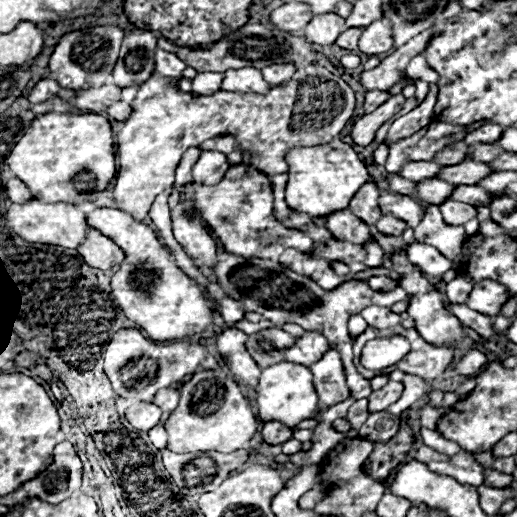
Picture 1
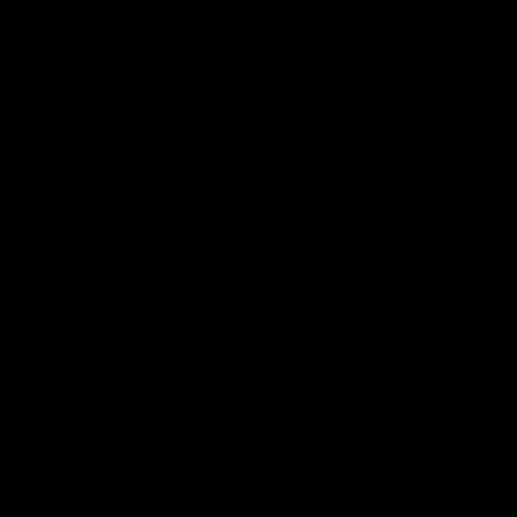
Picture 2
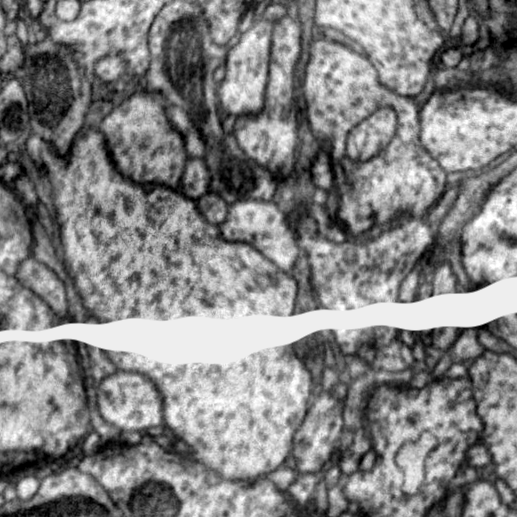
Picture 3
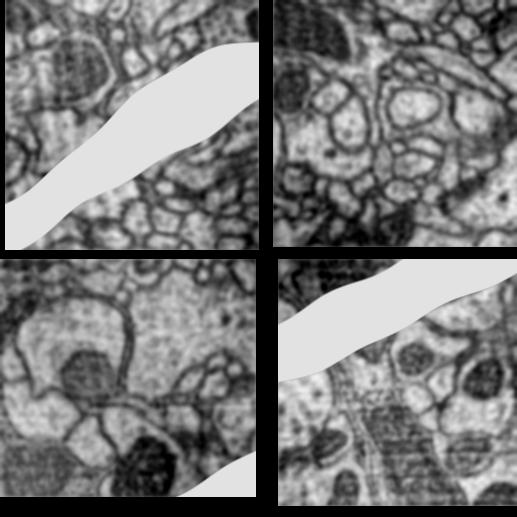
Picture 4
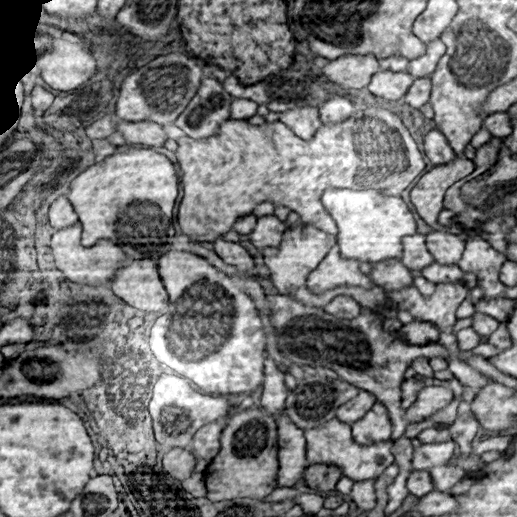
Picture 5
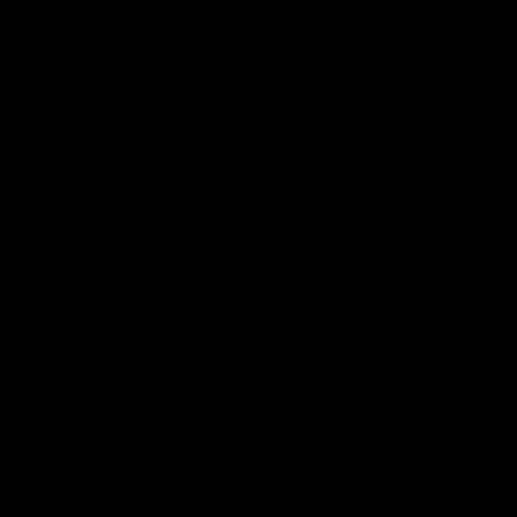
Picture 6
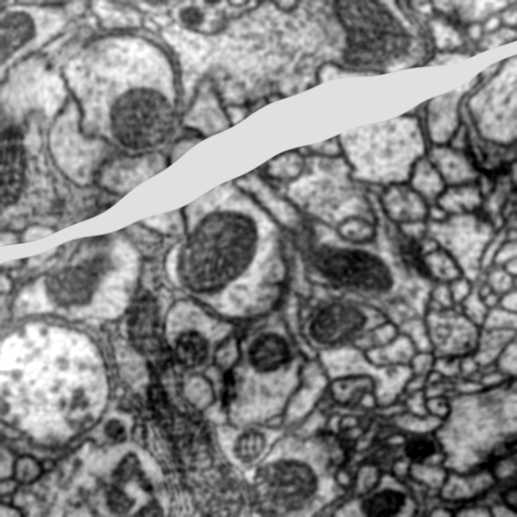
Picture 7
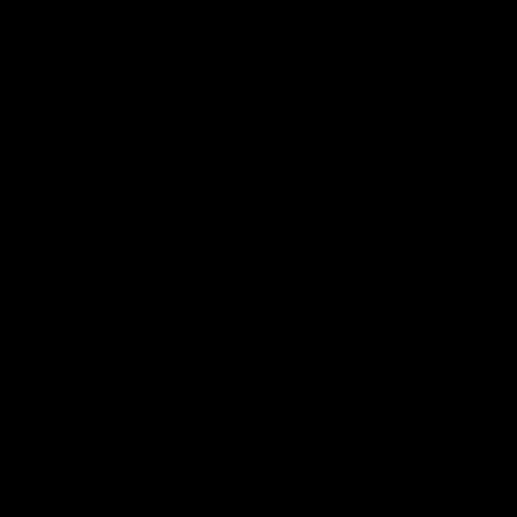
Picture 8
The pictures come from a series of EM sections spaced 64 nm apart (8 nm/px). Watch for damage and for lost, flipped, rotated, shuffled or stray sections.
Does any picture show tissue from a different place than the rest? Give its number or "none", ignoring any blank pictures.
3

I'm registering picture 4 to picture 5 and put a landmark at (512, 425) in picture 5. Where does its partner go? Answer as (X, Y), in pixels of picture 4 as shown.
(497, 140)

